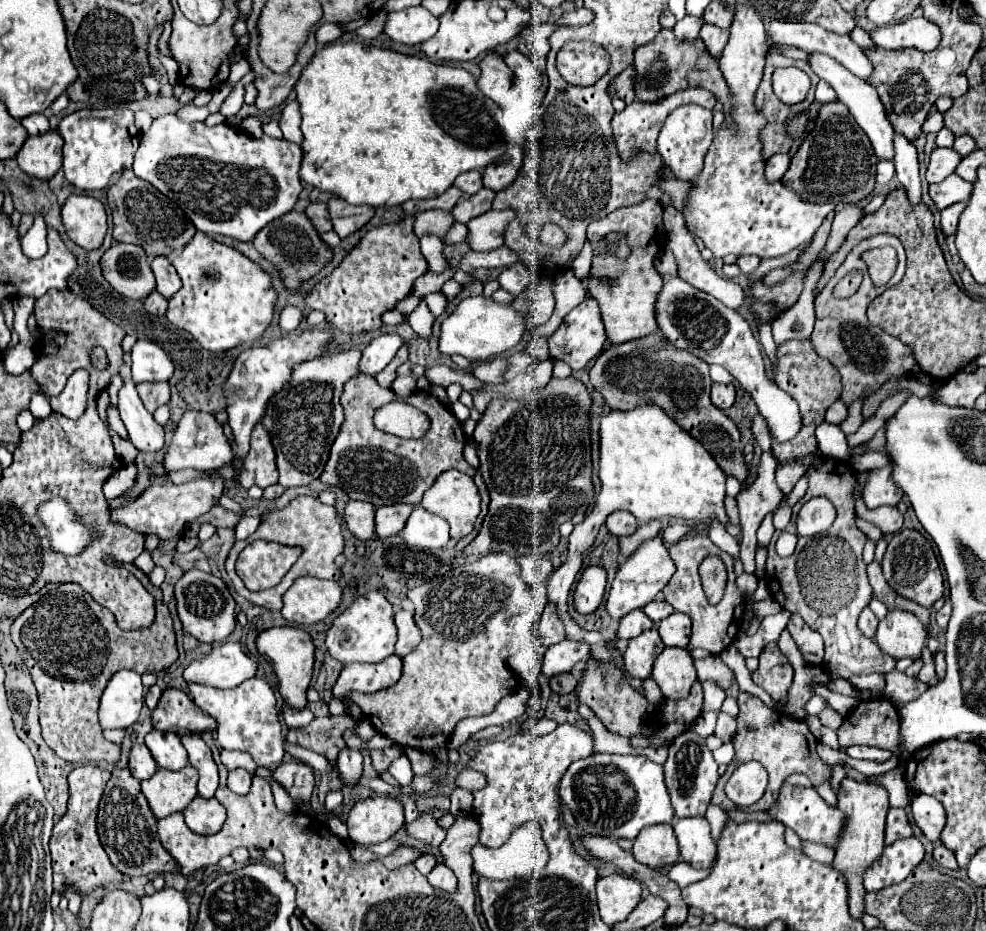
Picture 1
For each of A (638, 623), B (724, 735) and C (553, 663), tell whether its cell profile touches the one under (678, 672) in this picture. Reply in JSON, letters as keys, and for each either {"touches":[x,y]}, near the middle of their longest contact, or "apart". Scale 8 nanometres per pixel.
{"A":"apart","B":"apart","C":"apart"}

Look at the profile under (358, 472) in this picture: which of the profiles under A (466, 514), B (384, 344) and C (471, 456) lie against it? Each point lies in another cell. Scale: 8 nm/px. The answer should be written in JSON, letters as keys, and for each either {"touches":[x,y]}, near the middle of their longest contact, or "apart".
{"A":{"touches":[439,475]},"B":{"touches":[366,374]},"C":{"touches":[466,460]}}

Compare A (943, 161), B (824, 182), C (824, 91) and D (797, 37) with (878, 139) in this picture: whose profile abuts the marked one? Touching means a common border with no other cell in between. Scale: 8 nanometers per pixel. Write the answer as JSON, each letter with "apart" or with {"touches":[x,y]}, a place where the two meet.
{"A":"apart","B":{"touches":[860,127]},"C":{"touches":[831,86]},"D":{"touches":[840,64]}}

